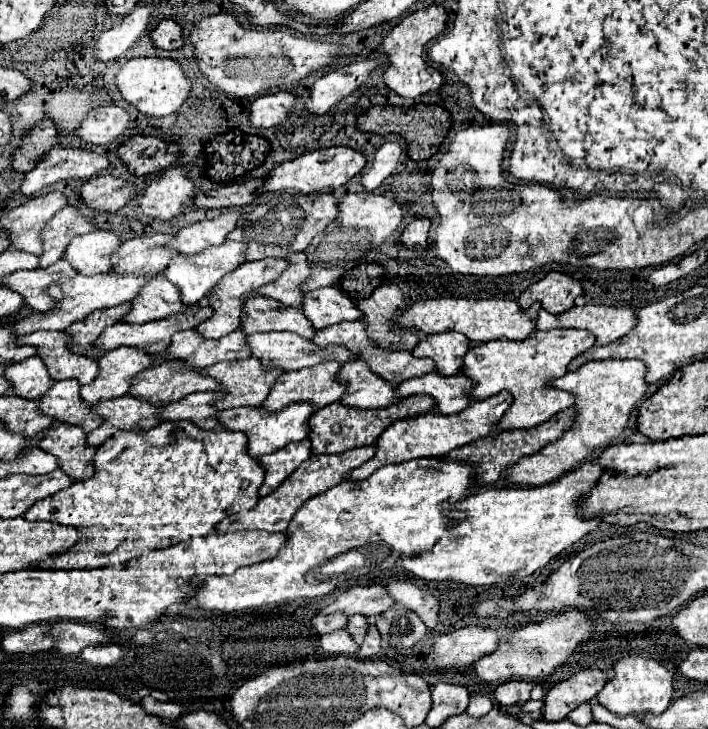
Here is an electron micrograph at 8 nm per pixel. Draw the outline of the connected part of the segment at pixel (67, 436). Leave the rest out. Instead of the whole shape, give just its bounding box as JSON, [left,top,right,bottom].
[37,424,97,480]

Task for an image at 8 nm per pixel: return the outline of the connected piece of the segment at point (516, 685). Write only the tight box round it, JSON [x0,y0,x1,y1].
[495,680,533,706]

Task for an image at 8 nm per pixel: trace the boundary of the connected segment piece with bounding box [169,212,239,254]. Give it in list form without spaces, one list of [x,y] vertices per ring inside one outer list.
[[[225,212],[211,220],[185,226],[173,236],[169,248],[173,248],[179,254],[197,254],[207,246],[221,244],[225,242],[225,236],[235,228],[237,218],[239,218],[237,212]]]

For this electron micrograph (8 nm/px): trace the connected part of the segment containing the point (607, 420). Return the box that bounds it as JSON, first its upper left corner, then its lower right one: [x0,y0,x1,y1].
[503,360,649,486]

